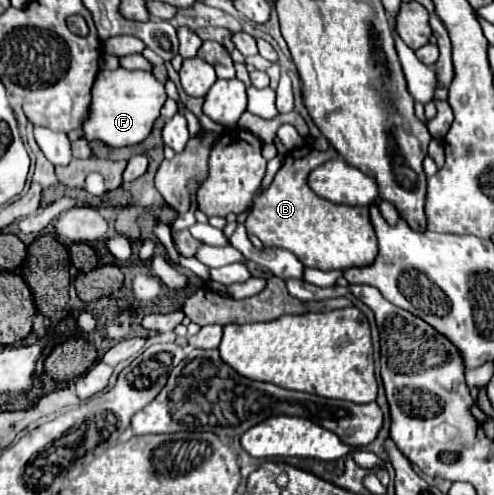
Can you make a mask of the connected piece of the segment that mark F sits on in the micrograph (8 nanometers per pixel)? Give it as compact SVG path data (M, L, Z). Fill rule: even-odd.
M101 70L97 74L93 86L93 102L91 116L83 124L83 132L87 140L101 140L109 146L133 146L143 142L151 130L153 122L159 118L159 110L165 104L167 94L163 84L151 74L143 70Z

